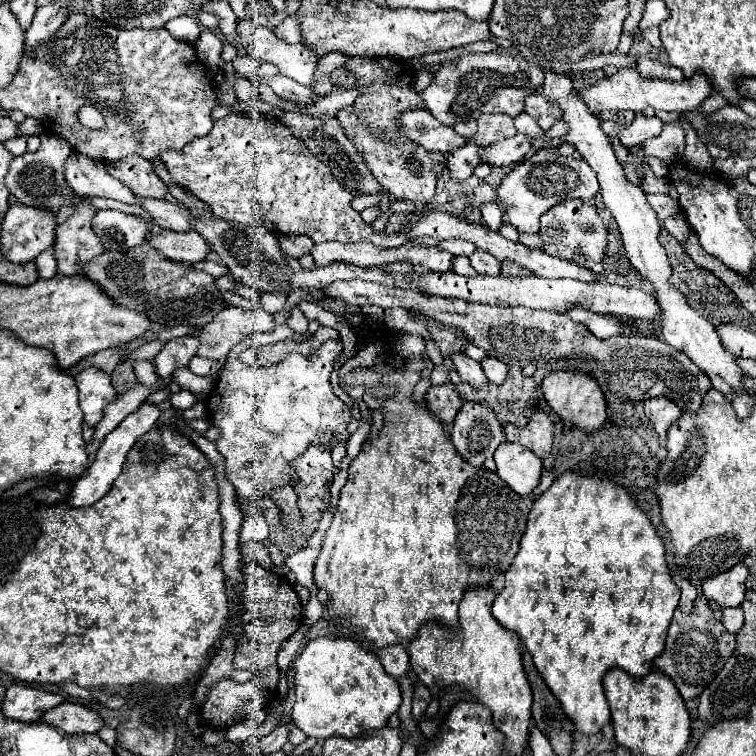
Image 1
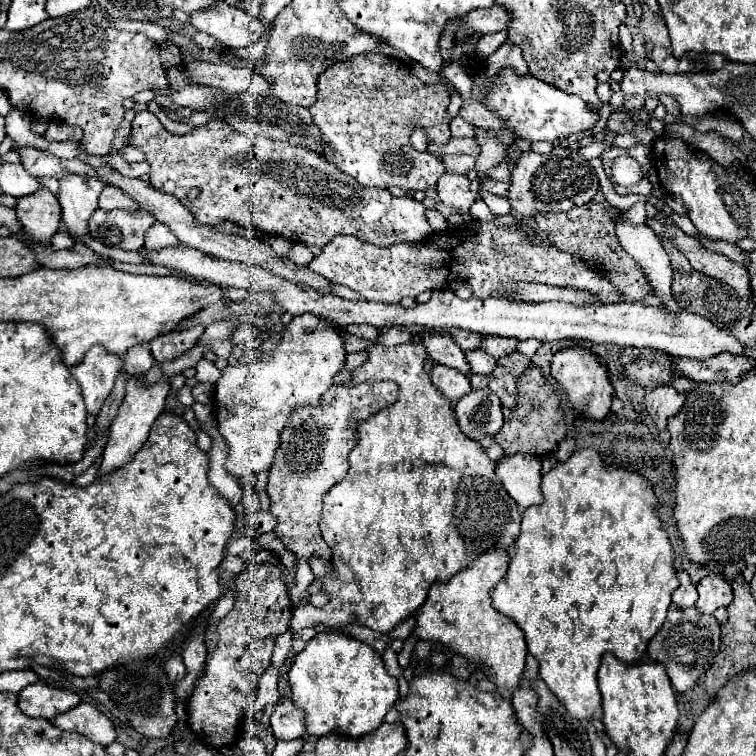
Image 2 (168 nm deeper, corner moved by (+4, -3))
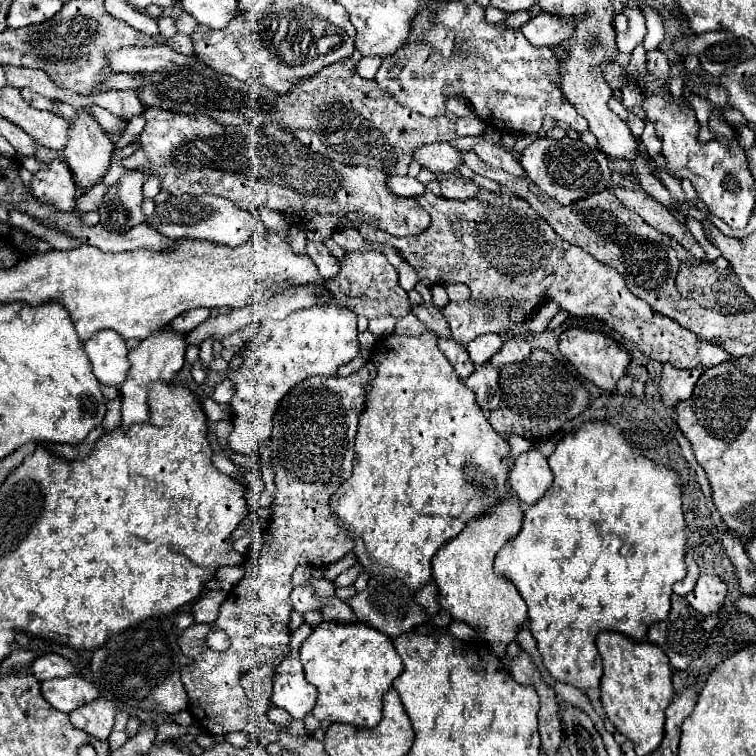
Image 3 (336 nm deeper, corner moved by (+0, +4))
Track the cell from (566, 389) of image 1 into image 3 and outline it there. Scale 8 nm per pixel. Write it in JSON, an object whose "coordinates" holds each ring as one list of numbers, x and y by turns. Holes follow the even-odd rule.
{"coordinates":[[566,329,560,335,560,353,578,369,578,373,588,379,590,383,598,385,602,391,614,391,618,379,626,373,626,365,630,361,630,355,626,349,622,349,614,339,588,329]]}

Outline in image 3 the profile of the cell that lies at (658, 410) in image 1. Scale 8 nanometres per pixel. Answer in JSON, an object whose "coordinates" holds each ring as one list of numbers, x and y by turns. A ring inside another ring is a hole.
{"coordinates":[[664,365,662,379,660,379,660,391,662,391,662,403,668,409,674,409,680,401,690,399,692,389,702,375,702,367,698,369,674,369,672,365]]}

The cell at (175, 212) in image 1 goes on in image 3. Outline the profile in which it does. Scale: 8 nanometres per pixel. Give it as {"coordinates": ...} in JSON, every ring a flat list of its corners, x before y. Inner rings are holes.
{"coordinates":[[98,183,98,185,94,185,94,187,90,187,84,195,80,195,78,199,76,199,76,205,78,203,84,203,86,207,76,207,80,213,86,213,86,211,98,211,98,207,100,207,100,203,104,201,104,195,108,193,108,187,104,185,104,183]]}

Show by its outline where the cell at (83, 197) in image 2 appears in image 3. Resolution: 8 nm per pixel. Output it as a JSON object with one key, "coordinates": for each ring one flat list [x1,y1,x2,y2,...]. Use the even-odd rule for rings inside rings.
{"coordinates":[[90,115,72,119,72,129,68,131,68,147,64,149,64,161,72,171,80,193,102,181,110,165,110,151,110,139,102,133,102,127]]}

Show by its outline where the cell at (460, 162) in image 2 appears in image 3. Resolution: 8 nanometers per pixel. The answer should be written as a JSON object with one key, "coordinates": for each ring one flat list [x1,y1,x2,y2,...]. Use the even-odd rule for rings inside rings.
{"coordinates":[[430,143,430,145,418,147,414,157,422,167,428,167,438,175,446,175,450,171,458,171,458,167,464,165,460,155,462,151,452,147,450,143]]}

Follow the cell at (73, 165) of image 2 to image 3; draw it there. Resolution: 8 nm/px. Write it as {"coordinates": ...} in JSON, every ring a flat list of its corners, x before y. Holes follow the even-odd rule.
{"coordinates":[[40,147,40,149,38,149,38,153,36,153,36,159,38,159,40,163,50,163,50,161,64,159,64,157,62,157,62,151,52,151,52,149]]}

